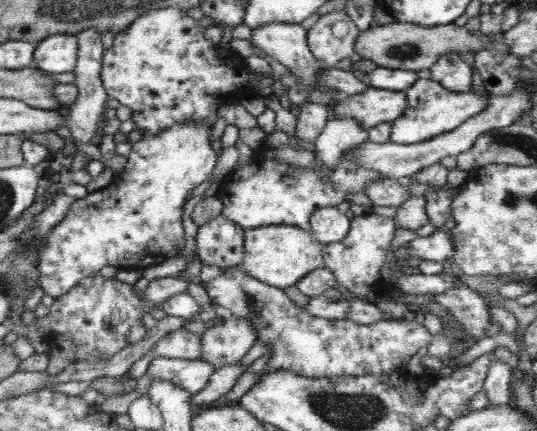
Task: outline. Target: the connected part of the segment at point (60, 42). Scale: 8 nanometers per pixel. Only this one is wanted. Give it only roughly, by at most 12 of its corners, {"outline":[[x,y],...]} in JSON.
{"outline":[[57,32],[36,44],[33,61],[54,75],[72,71],[77,36]]}

